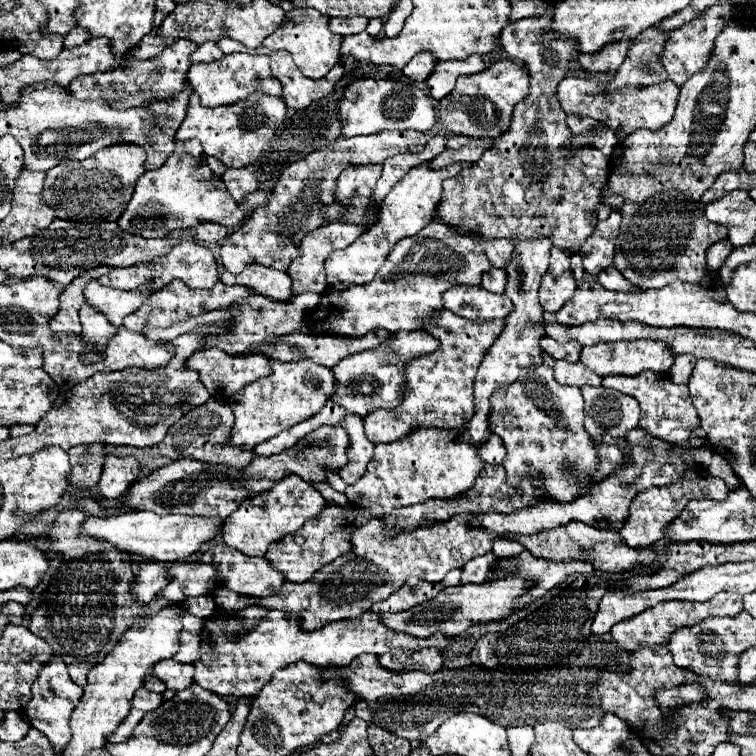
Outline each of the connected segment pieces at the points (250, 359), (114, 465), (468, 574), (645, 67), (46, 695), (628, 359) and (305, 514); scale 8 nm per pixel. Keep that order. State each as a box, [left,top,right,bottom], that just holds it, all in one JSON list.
[[188,350,270,398],[98,454,142,498],[462,552,496,582],[606,28,668,90],[24,656,82,752],[580,340,674,376],[220,476,324,556]]

